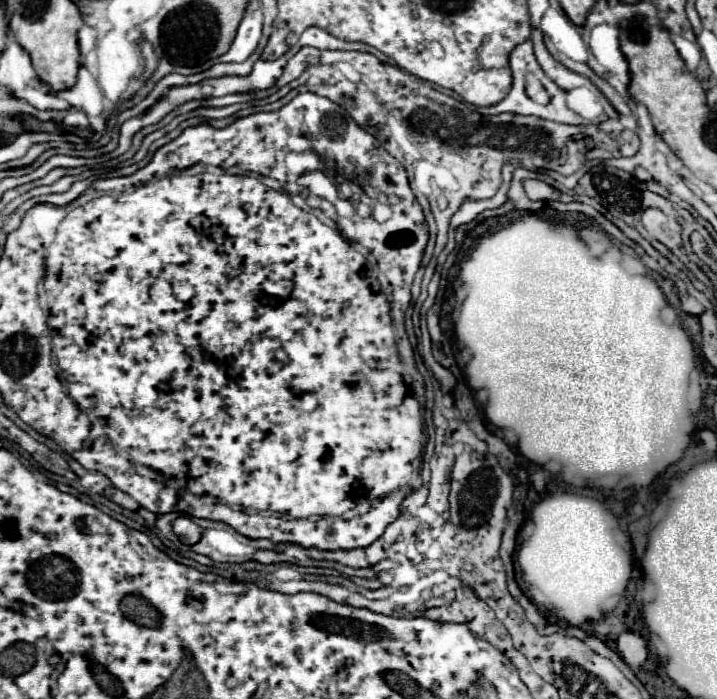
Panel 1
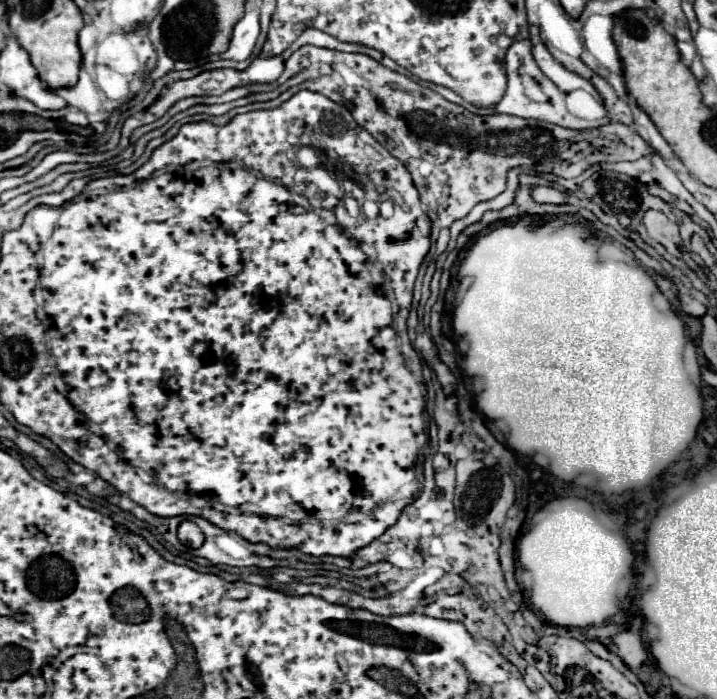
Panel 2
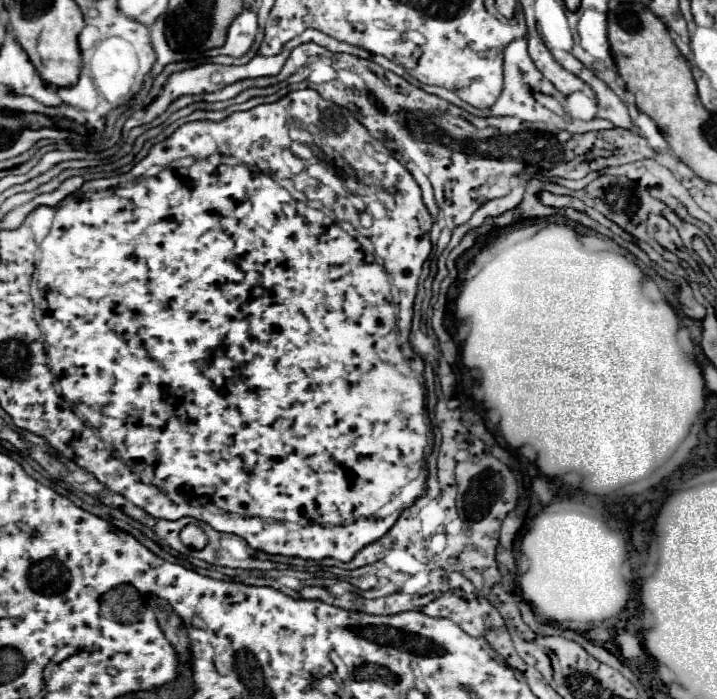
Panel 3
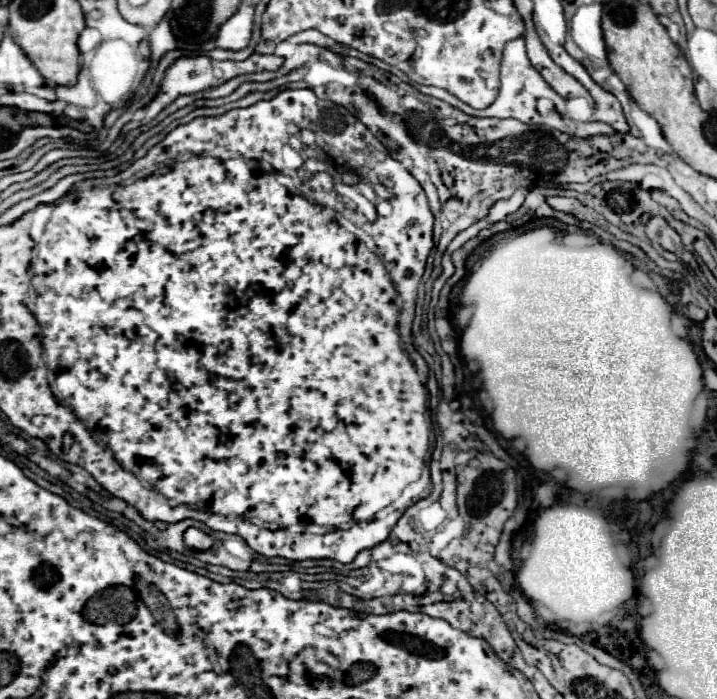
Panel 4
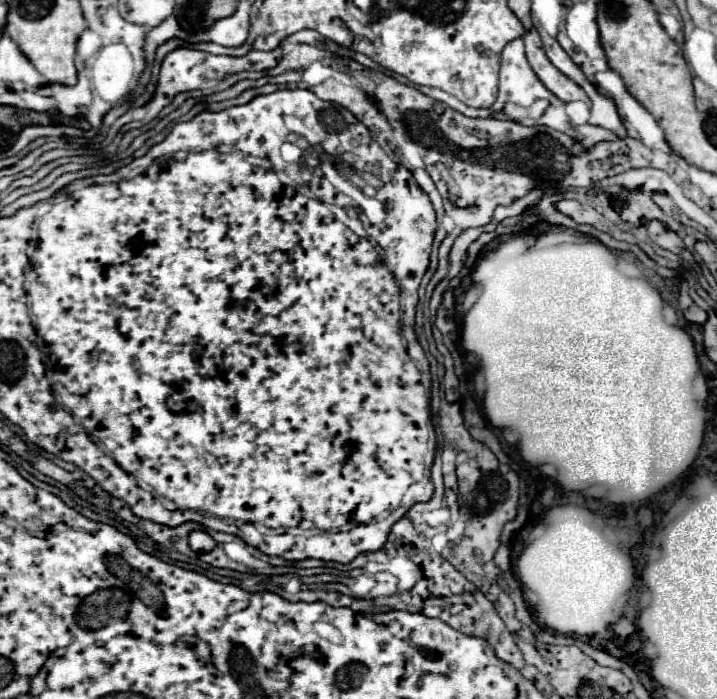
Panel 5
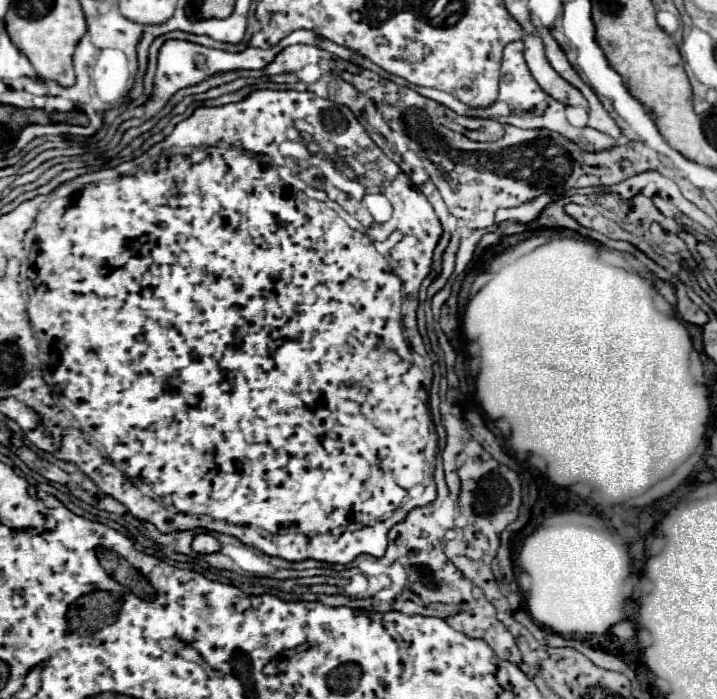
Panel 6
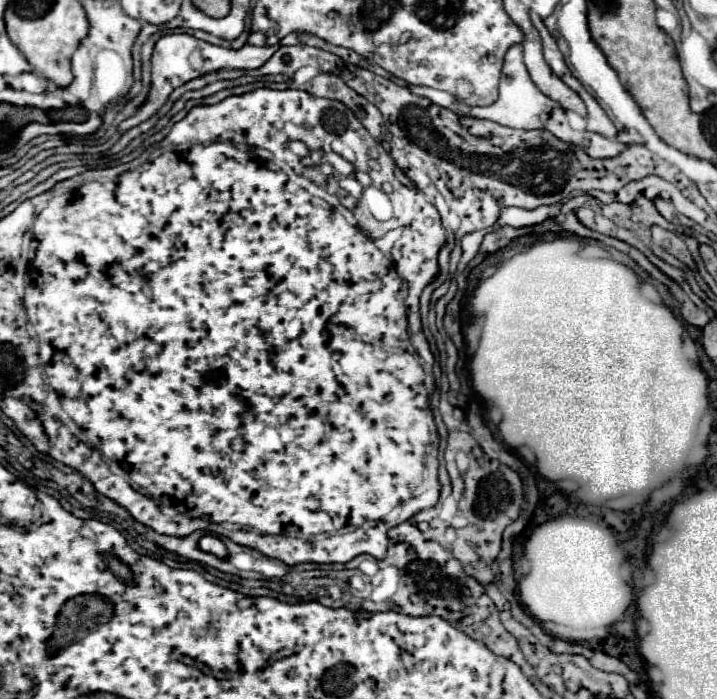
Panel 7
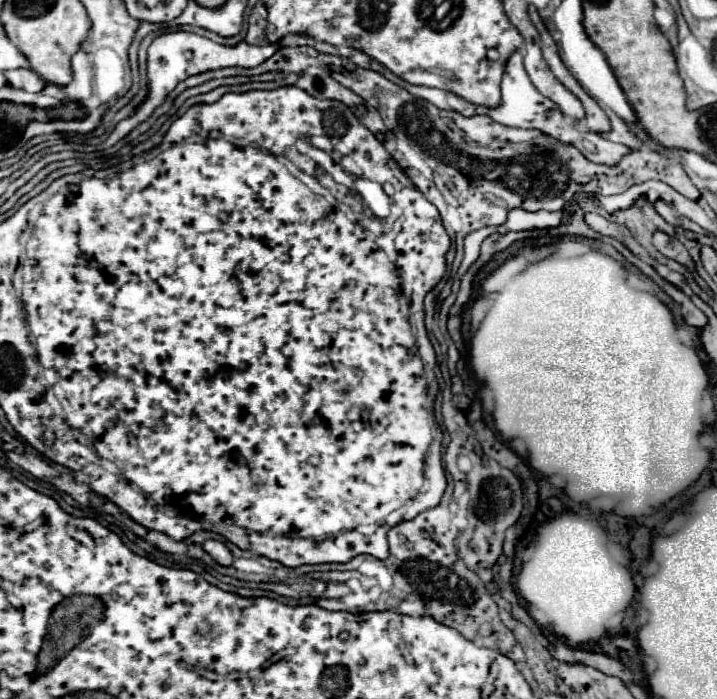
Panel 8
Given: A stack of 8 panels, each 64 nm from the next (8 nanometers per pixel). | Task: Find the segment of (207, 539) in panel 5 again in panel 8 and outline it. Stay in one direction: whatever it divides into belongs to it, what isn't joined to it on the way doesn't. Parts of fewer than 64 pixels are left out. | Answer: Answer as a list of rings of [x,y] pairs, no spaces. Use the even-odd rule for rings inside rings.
[[[206,540],[206,542],[202,544],[202,548],[204,548],[218,564],[222,564],[222,566],[230,566],[232,560],[234,560],[232,552],[230,552],[230,550],[224,546],[224,542],[220,542],[220,540]]]

